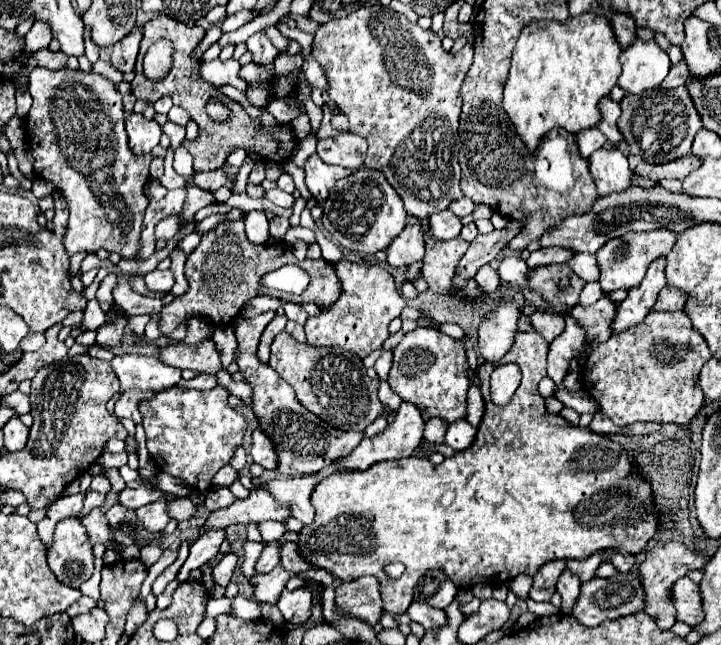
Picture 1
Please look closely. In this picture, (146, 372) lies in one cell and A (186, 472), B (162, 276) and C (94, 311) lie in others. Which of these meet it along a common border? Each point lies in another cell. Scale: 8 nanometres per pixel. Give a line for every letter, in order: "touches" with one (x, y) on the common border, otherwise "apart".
A: touches (166, 389)
B: apart
C: apart

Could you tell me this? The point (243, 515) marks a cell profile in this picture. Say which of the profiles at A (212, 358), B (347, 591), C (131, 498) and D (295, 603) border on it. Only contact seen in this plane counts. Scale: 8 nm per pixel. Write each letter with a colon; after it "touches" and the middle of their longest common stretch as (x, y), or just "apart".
A: apart
B: apart
C: apart
D: apart

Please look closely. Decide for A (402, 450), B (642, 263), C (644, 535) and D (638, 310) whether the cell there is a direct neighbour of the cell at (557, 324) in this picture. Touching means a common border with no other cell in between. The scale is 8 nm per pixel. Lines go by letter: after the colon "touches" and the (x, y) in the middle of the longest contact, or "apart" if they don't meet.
A: apart
B: apart
C: touches (541, 335)
D: apart

